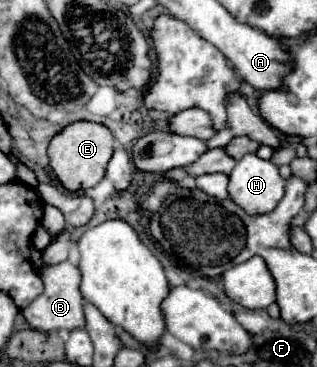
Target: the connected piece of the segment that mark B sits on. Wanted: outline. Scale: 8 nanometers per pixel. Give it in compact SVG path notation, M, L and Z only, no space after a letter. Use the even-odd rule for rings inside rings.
M62 262L62 264L40 264L40 266L34 266L38 270L38 276L42 278L44 282L44 292L34 298L24 310L24 318L26 322L36 328L36 330L42 330L42 332L48 332L48 330L60 330L60 328L66 328L66 330L76 330L76 328L84 328L84 312L82 312L82 306L84 306L84 298L78 290L80 286L80 270L76 266L72 266L70 262Z

